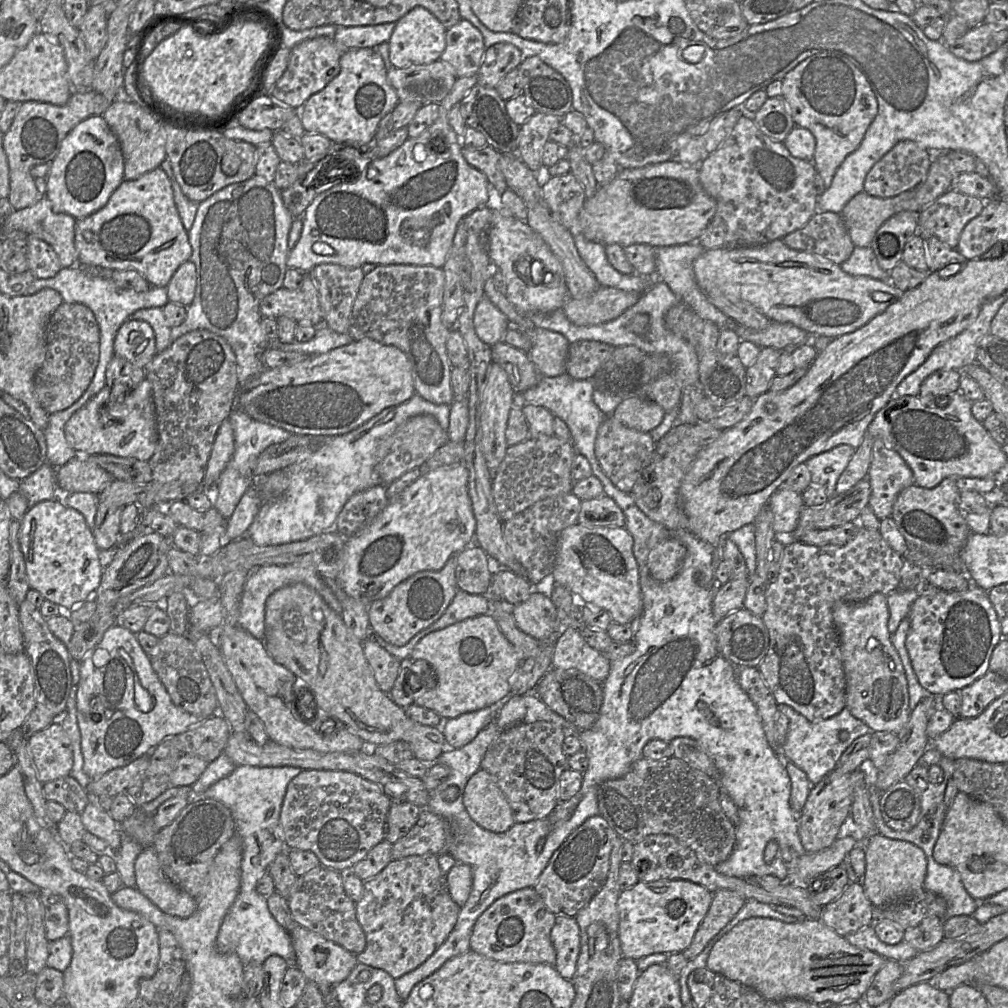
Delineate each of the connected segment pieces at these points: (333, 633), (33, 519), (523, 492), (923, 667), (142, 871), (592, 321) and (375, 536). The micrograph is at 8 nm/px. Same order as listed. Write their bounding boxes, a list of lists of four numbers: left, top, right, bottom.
[[263,583,445,764],[19,499,113,612],[492,437,577,523],[905,582,1003,697],[135,847,197,918],[563,287,640,326],[336,463,476,605]]

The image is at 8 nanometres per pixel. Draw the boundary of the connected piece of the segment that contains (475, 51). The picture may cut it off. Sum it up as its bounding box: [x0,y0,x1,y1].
[440,19,486,77]

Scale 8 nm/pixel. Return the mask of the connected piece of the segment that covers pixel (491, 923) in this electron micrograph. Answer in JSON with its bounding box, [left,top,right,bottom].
[470,887,556,965]

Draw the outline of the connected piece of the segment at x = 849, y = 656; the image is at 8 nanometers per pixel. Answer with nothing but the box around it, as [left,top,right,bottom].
[832,592,912,735]

